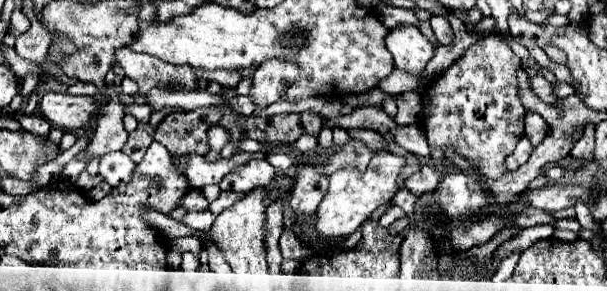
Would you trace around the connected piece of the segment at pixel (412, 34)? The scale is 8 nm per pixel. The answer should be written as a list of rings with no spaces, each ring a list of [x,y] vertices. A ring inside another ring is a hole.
[[[399,25],[387,35],[387,49],[395,59],[395,67],[421,77],[433,57],[433,43],[415,25]]]

